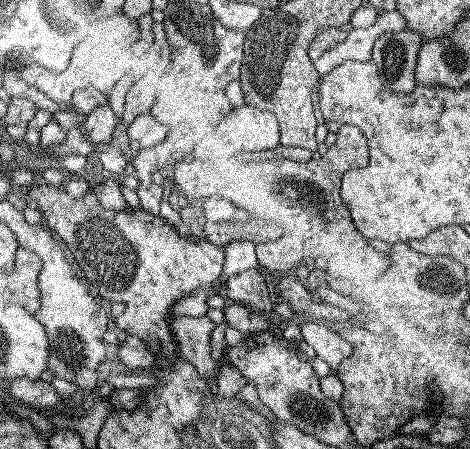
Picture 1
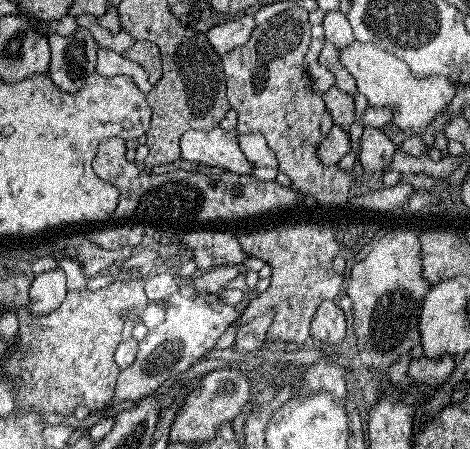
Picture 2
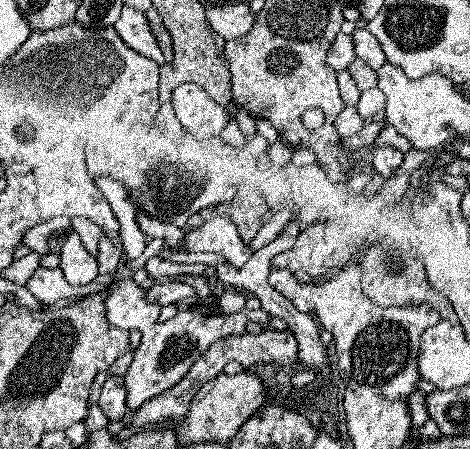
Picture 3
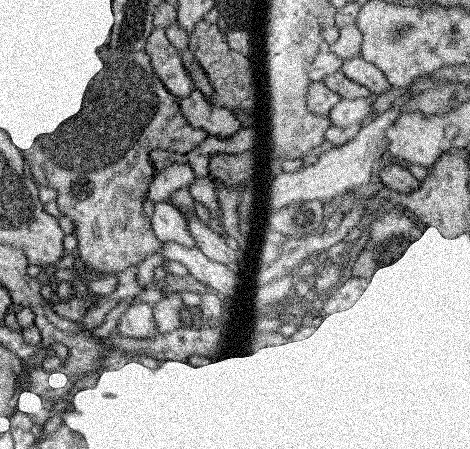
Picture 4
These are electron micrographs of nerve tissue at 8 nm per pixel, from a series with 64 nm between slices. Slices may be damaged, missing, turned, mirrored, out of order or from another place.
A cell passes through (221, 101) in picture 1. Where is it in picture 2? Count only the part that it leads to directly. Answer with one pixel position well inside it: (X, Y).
(264, 84)

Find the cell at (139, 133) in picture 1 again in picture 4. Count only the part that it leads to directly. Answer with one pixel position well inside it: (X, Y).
(339, 136)

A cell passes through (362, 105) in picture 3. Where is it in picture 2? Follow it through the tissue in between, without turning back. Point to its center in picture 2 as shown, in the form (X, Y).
(376, 118)

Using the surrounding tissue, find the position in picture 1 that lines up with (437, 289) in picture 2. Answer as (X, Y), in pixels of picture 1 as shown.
(25, 319)

